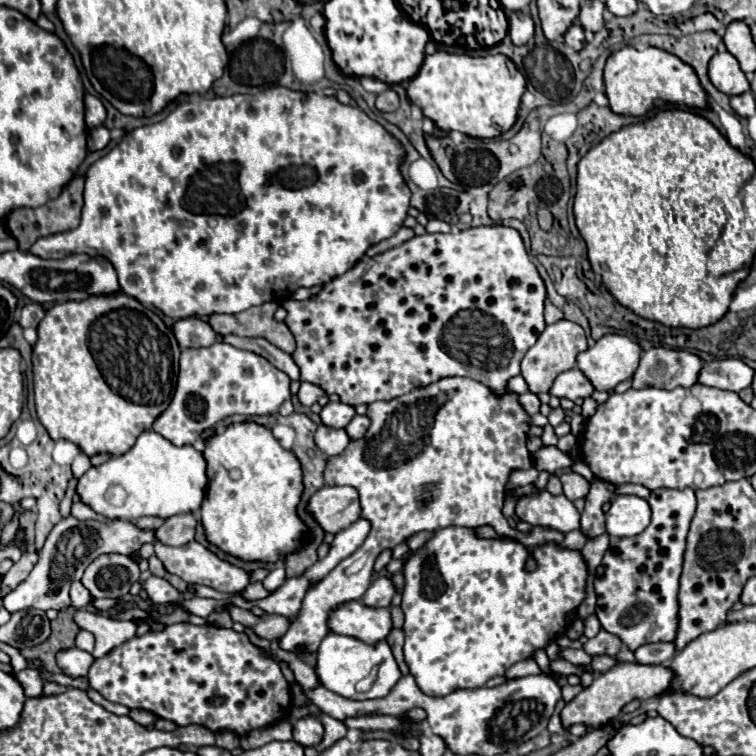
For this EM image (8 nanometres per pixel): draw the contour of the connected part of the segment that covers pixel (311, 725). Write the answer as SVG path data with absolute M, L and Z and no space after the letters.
M310 716L310 718L296 720L292 724L292 734L294 734L294 740L300 746L316 746L322 740L324 728L322 728L322 722L318 718L312 718Z

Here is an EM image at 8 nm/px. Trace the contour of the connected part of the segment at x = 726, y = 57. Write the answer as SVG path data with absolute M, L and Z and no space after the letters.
M718 52L716 56L712 56L708 76L712 84L728 96L744 94L750 90L750 84L738 66L738 60L730 52Z

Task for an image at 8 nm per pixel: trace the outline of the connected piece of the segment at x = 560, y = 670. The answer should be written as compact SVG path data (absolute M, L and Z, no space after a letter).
M562 658L552 660L552 662L550 662L550 670L556 672L556 674L564 674L564 676L568 676L568 674L578 674L578 676L580 676L580 674L582 674L580 668L576 668L574 664L570 664L570 662L562 660Z

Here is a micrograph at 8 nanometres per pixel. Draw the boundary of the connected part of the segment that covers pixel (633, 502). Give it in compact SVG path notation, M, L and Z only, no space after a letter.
M616 496L606 512L606 532L614 538L640 534L650 524L650 506L638 496Z

